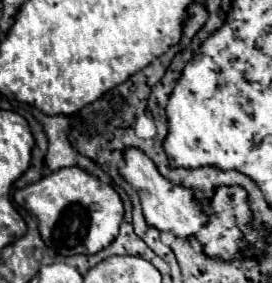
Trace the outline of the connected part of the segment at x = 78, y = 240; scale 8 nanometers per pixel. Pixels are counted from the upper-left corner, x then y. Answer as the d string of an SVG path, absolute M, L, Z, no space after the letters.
M61 168L35 184L29 184L23 192L27 212L37 218L43 242L61 256L95 254L107 248L119 234L123 222L123 204L119 194L77 168Z

